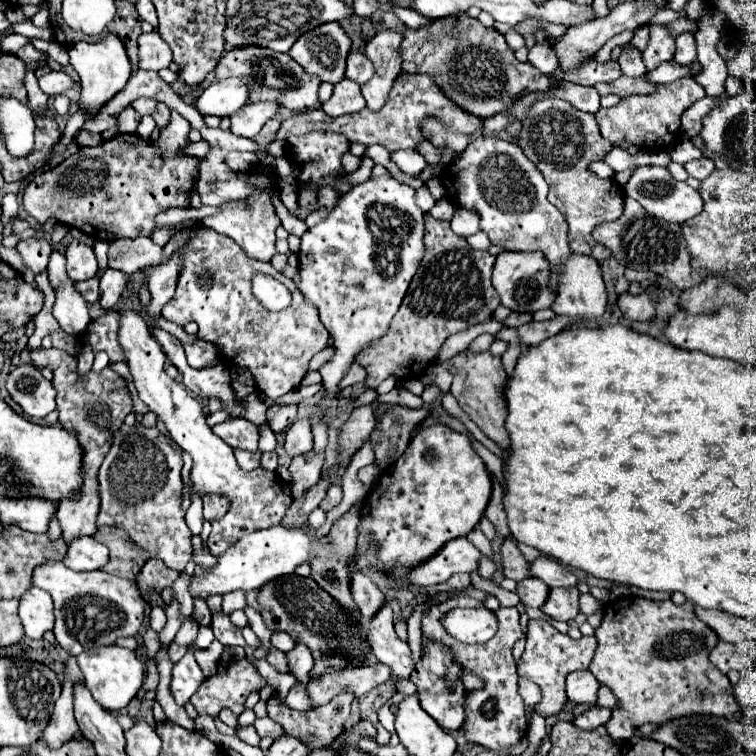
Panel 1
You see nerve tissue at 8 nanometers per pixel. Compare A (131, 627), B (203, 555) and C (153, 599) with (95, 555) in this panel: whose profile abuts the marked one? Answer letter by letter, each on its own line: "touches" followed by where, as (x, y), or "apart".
A: touches (78, 571)
B: apart
C: apart

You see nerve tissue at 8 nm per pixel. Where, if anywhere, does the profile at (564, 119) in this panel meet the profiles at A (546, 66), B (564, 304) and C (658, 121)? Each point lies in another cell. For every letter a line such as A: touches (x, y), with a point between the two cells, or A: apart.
A: apart
B: touches (587, 255)
C: touches (600, 133)

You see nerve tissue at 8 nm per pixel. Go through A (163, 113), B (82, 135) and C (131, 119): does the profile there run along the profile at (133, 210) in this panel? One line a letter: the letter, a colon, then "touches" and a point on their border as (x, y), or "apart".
A: touches (168, 121)
B: touches (91, 146)
C: touches (126, 134)

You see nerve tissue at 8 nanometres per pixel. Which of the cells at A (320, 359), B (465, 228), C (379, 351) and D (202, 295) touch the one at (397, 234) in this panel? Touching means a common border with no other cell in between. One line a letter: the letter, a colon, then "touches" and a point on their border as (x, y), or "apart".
A: touches (330, 359)
B: apart
C: touches (405, 292)
D: touches (316, 310)

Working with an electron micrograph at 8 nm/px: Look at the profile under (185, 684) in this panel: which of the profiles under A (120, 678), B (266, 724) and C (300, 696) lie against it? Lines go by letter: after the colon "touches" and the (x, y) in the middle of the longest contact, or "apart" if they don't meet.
A: apart
B: apart
C: apart

